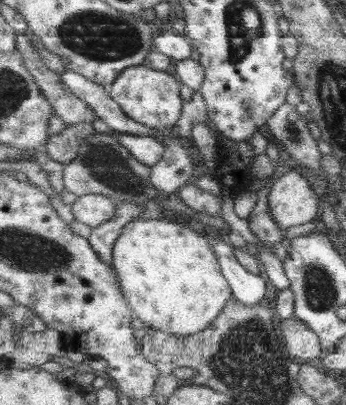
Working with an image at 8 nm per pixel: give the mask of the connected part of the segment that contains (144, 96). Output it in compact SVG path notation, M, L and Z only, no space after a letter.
M139 65L129 67L109 86L110 96L115 100L130 118L141 122L158 131L174 130L175 124L179 122L184 102L181 100L179 82L171 76L170 72L155 70L149 66Z

